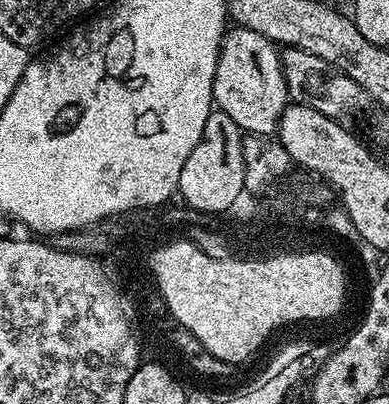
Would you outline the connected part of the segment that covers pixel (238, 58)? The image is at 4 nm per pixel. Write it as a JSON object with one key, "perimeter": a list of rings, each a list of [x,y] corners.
{"perimeter":[[[240,27],[228,28],[217,59],[217,71],[213,75],[213,105],[214,108],[225,111],[233,123],[247,135],[271,135],[279,128],[281,115],[289,104],[285,75],[283,74],[283,58],[274,41],[258,34],[257,31]]]}

